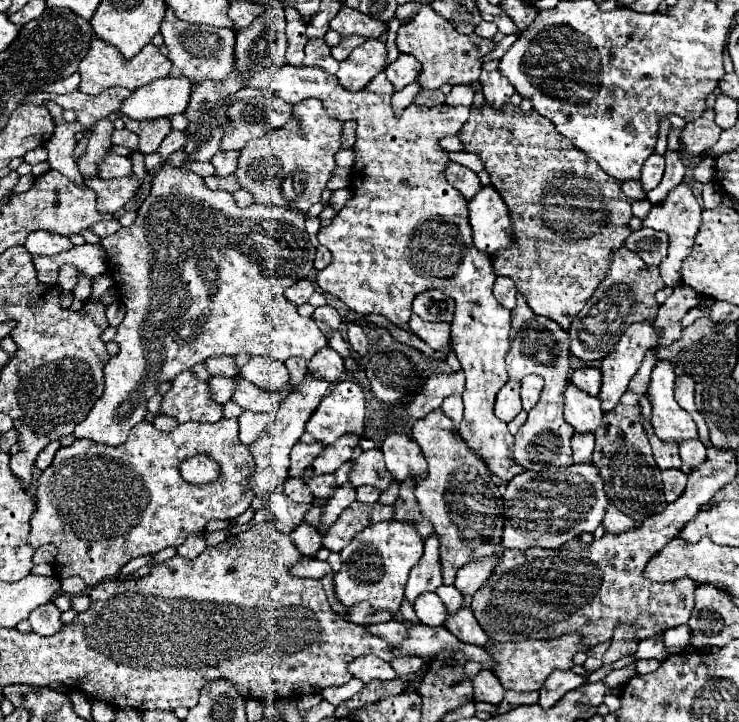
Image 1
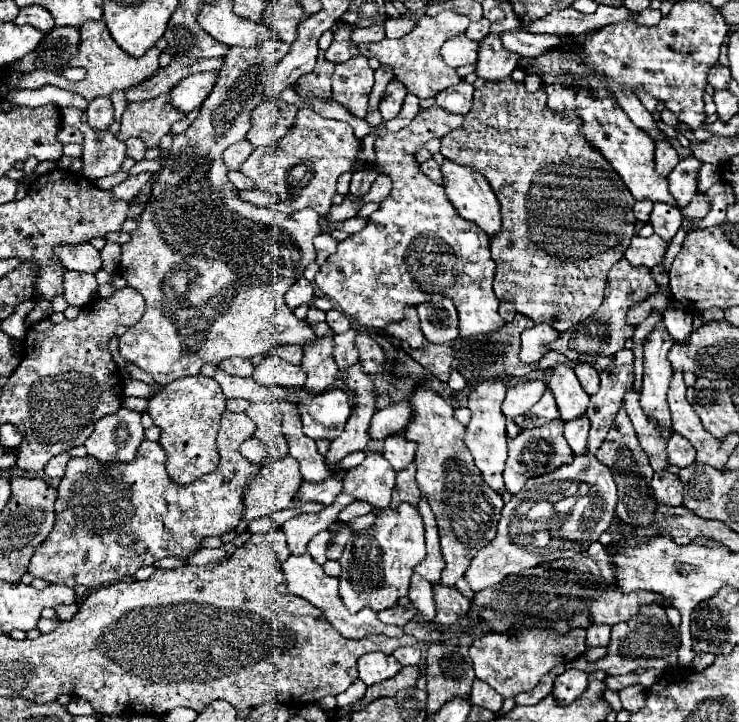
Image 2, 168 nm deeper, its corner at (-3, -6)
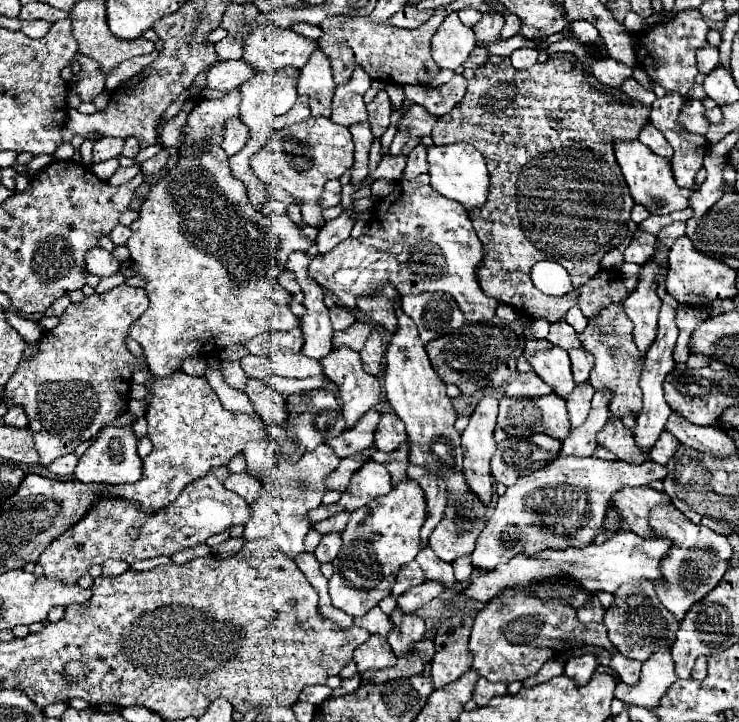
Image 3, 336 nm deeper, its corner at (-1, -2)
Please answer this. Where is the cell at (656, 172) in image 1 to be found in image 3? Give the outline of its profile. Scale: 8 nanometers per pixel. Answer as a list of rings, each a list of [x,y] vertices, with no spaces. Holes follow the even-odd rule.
[[[647,124],[641,134],[639,134],[639,142],[643,142],[647,148],[651,148],[655,154],[663,156],[663,158],[671,158],[673,156],[673,150],[671,150],[671,144],[665,140],[665,136],[651,124]]]

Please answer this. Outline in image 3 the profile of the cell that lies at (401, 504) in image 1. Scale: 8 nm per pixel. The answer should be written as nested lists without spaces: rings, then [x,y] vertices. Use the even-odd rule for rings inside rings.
[[[409,444],[399,446],[397,450],[393,450],[393,454],[385,454],[385,452],[373,452],[373,460],[383,464],[387,468],[387,472],[393,478],[393,484],[399,484],[407,478],[405,470],[407,470],[407,452],[409,452]]]

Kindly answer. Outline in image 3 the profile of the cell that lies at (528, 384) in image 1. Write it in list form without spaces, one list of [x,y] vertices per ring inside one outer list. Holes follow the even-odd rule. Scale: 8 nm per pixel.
[[[549,394],[541,398],[507,398],[507,396],[501,398],[497,426],[503,428],[507,436],[517,436],[517,438],[527,438],[527,434],[541,432],[555,440],[563,440],[571,432],[571,422],[565,408],[565,400],[559,398],[557,394]]]

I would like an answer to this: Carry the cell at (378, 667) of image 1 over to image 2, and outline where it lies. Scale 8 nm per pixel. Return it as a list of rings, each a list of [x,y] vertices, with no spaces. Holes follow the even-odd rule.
[[[369,652],[359,658],[357,670],[359,670],[359,680],[371,686],[375,682],[393,678],[401,670],[401,664],[393,656],[387,656],[383,652]]]

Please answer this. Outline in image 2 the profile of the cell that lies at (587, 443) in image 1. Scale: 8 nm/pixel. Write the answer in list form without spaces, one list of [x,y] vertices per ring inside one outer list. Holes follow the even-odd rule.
[[[581,416],[577,420],[565,422],[565,438],[567,438],[573,454],[587,454],[589,418],[587,416]]]

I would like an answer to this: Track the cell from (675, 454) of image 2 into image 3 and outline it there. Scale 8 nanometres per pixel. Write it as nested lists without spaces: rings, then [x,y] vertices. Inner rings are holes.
[[[663,432],[659,436],[659,442],[655,442],[653,450],[651,450],[651,460],[655,460],[657,464],[667,464],[669,458],[675,454],[679,442],[675,442],[675,438],[669,434],[669,432]]]

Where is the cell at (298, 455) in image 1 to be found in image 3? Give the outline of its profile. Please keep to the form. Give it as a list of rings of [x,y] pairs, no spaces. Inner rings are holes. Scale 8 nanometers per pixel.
[[[243,472],[243,474],[229,474],[229,478],[225,480],[225,488],[231,490],[231,492],[235,492],[235,494],[239,494],[249,504],[253,504],[261,496],[263,484],[253,474]]]

